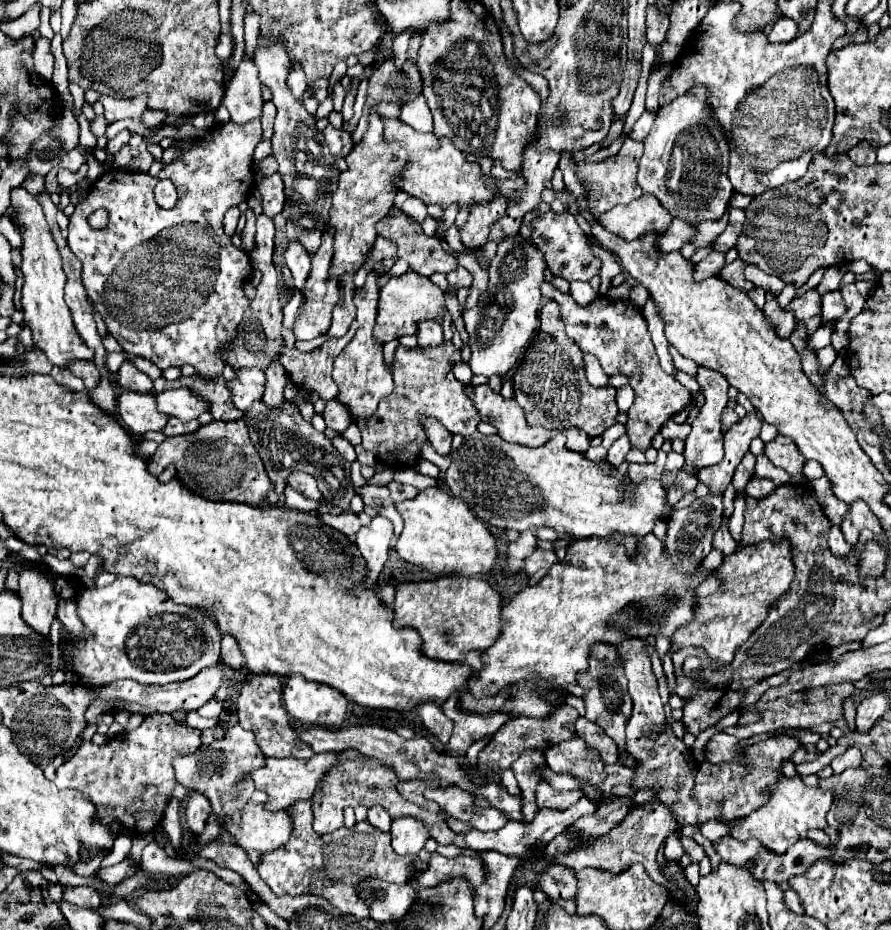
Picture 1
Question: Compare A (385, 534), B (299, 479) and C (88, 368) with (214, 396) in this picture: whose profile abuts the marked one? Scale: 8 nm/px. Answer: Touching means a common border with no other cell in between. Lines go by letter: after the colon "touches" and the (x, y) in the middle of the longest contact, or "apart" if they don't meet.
A: apart
B: apart
C: apart

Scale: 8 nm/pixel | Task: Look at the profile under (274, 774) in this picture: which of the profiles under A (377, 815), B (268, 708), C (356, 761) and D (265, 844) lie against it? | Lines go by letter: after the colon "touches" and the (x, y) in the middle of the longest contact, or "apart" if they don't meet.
A: apart
B: touches (291, 757)
C: touches (325, 774)
D: touches (266, 801)

